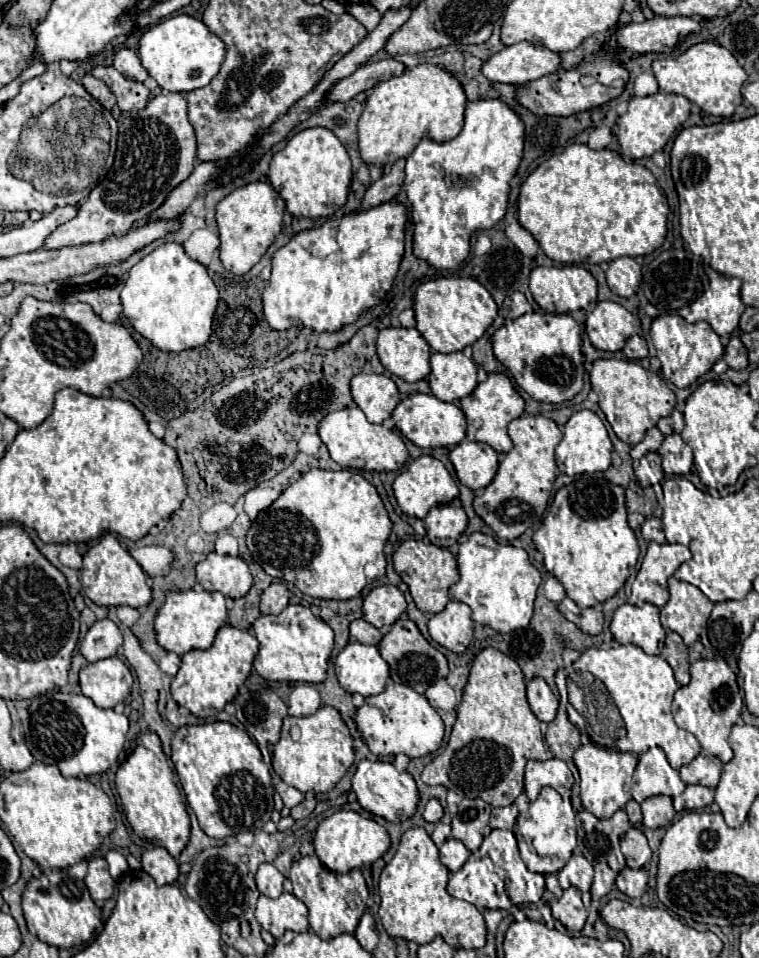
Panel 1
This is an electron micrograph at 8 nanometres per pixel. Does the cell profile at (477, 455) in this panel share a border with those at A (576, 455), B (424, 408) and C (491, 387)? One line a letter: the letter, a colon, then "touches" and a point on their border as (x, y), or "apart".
A: apart
B: touches (458, 443)
C: touches (483, 442)

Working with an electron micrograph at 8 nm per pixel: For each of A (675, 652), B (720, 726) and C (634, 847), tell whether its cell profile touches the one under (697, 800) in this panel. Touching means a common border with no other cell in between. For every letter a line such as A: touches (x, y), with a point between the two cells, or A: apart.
A: apart
B: apart
C: apart

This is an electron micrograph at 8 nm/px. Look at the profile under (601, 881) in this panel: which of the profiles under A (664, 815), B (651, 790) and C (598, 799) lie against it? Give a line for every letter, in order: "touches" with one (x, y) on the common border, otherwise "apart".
A: apart
B: apart
C: apart

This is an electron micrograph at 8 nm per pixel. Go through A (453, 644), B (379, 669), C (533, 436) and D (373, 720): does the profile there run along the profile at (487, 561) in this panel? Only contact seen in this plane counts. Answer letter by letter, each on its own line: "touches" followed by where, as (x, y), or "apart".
A: touches (468, 606)
B: apart
C: touches (501, 540)
D: apart

